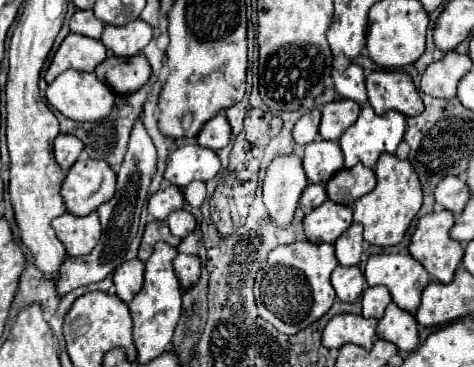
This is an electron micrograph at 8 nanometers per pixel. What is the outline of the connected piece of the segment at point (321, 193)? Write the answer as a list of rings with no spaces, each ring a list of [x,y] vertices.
[[[309,184],[309,186],[303,190],[299,204],[307,206],[307,208],[317,208],[317,206],[321,206],[325,200],[327,200],[325,188],[323,188],[323,186],[313,186],[313,184]]]

